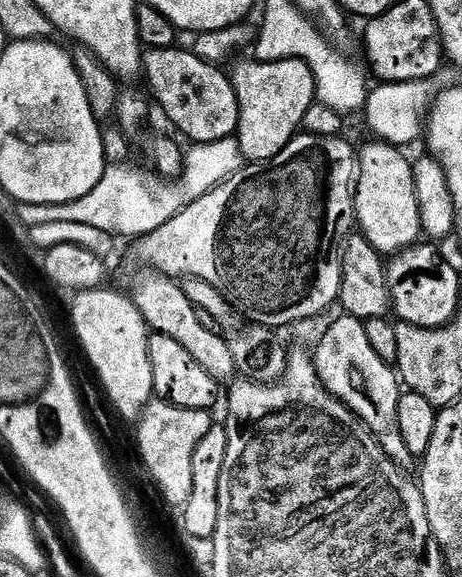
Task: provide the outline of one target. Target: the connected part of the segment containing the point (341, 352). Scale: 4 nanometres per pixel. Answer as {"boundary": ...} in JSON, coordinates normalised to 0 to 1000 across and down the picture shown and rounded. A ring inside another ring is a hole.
{"boundary":[[[734,546],[734,555],[708,572],[688,596],[688,610],[677,612],[680,633],[697,669],[714,678],[740,700],[755,704],[797,738],[818,769],[840,787],[840,794],[864,808],[879,808],[892,797],[883,773],[866,759],[861,738],[861,688],[866,659],[855,640],[833,631],[805,607],[797,593],[790,560],[768,548]]]}

